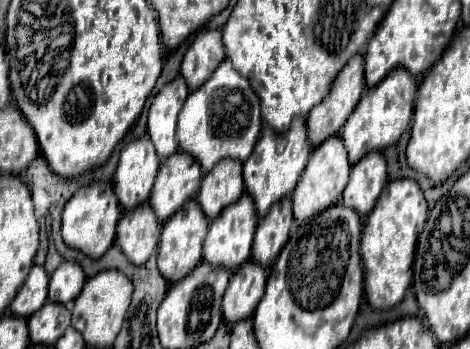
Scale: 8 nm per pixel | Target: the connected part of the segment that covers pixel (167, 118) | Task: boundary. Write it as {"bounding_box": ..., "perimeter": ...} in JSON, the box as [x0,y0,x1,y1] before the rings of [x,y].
{"bounding_box":[147,76,189,158],"perimeter":[[[181,76],[173,82],[167,82],[159,94],[155,96],[149,108],[149,122],[147,132],[153,140],[157,154],[161,158],[171,156],[179,150],[177,146],[177,116],[189,96],[189,88]]]}

